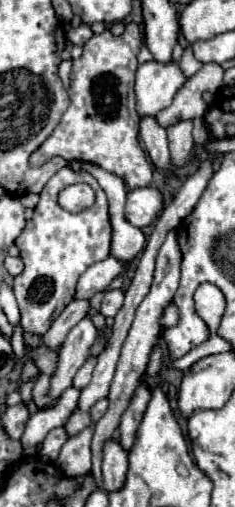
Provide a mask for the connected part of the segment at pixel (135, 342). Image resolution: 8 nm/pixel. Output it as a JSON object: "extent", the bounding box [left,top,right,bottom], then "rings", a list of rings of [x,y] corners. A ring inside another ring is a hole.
{"extent":[91,230,181,490],"rings":[[[169,230],[167,232],[167,238],[165,242],[161,244],[159,252],[157,252],[157,258],[155,258],[155,278],[153,278],[153,284],[151,284],[151,290],[149,294],[143,298],[143,302],[139,304],[137,308],[137,314],[135,314],[135,320],[133,320],[133,326],[129,330],[129,336],[121,348],[121,356],[119,356],[119,362],[117,362],[117,370],[115,370],[115,376],[113,376],[113,382],[111,382],[111,390],[109,390],[109,410],[107,414],[95,424],[95,434],[93,434],[93,442],[91,442],[91,456],[93,456],[93,468],[91,468],[91,474],[95,478],[95,490],[105,490],[103,488],[103,482],[101,482],[101,460],[103,460],[103,442],[107,442],[107,438],[115,432],[115,428],[119,426],[119,420],[123,416],[123,412],[127,410],[141,378],[145,376],[145,370],[147,370],[147,362],[149,362],[149,354],[151,350],[155,348],[159,336],[161,336],[161,318],[163,318],[163,310],[169,306],[169,302],[173,300],[173,294],[179,286],[179,268],[181,268],[181,250],[179,250],[179,242],[177,242],[177,234],[175,230]]]}

